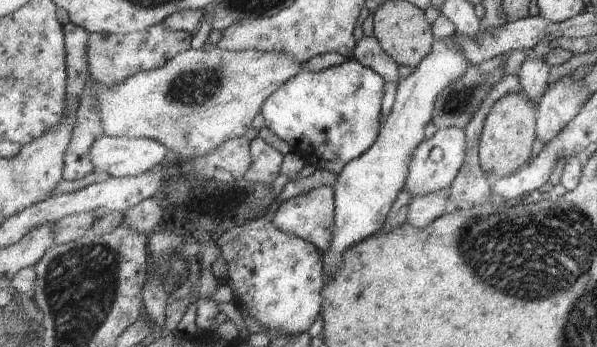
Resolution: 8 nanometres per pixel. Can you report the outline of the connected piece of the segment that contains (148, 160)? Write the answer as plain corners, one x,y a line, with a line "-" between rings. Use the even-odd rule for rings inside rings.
105,135
91,148
91,161
110,177
137,177
167,162
170,150
149,138

